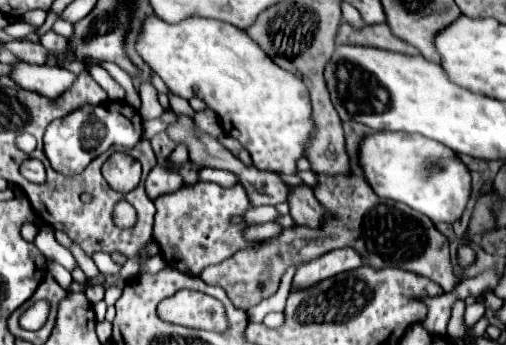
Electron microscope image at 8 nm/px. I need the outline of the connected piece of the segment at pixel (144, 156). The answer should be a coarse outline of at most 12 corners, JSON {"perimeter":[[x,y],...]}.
{"perimeter":[[144,138],[136,148],[118,148],[130,156],[138,156],[142,164],[142,180],[156,164],[150,142]]}

